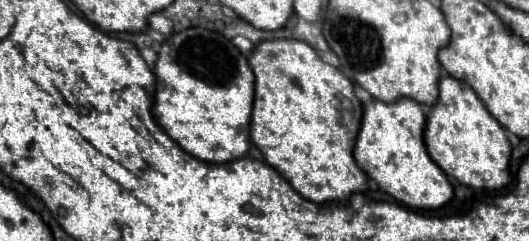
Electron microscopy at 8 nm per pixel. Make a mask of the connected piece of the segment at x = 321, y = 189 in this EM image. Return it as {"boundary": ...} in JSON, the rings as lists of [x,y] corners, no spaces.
{"boundary":[[[293,38],[259,42],[247,56],[247,62],[255,74],[255,100],[249,138],[261,150],[265,162],[273,166],[303,198],[311,202],[343,202],[355,192],[365,192],[365,172],[353,160],[353,146],[363,112],[361,102],[353,94],[353,82],[335,66],[325,64],[307,42]]]}

